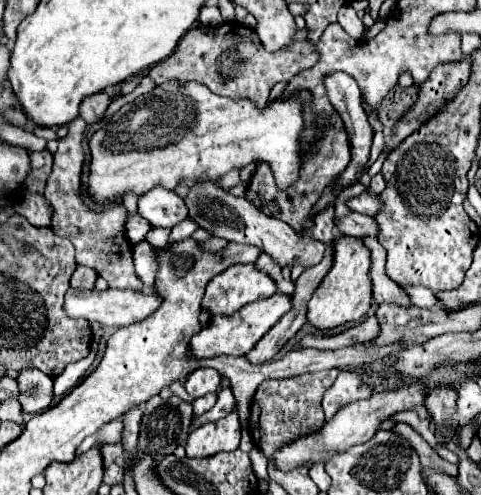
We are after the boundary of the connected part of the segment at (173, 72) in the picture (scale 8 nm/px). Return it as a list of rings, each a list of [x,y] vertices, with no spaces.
[[[222,23],[218,27],[206,27],[198,25],[192,27],[178,43],[174,53],[160,61],[158,65],[148,69],[148,77],[162,85],[168,79],[184,81],[198,81],[204,83],[210,91],[240,99],[250,97],[258,103],[258,107],[264,107],[270,99],[270,91],[278,81],[290,81],[292,71],[298,73],[306,67],[312,67],[318,61],[318,49],[309,40],[294,41],[288,47],[270,53],[264,49],[264,45],[258,41],[256,33],[240,23]]]

